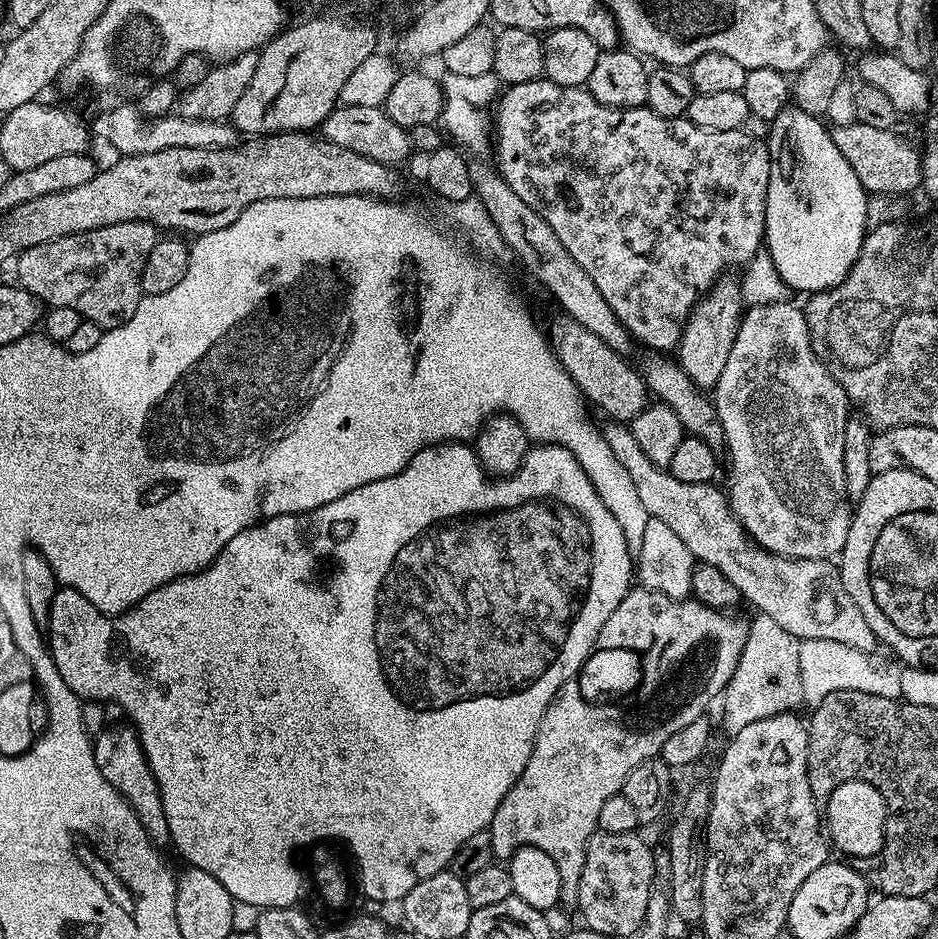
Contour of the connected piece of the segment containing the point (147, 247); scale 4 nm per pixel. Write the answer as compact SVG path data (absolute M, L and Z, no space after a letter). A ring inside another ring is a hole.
M135 220L114 222L114 226L102 226L98 230L86 230L50 242L42 242L15 257L14 280L19 287L34 294L45 305L76 310L83 319L94 322L105 330L117 328L134 318L134 310L138 310L138 302L142 295L142 270L146 270L146 258L150 258L150 250L154 250L157 239L156 225L148 220Z

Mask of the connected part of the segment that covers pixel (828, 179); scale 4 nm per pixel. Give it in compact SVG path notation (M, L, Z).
M795 106L786 107L782 110L782 114L778 114L778 118L770 121L766 143L768 145L768 153L772 159L770 182L766 190L766 218L764 219L764 244L766 245L768 257L774 262L785 289L792 291L793 288L796 292L804 292L803 294L830 290L834 286L841 284L848 277L854 262L860 257L860 251L864 245L864 237L870 228L870 217L868 214L869 193L865 192L862 182L858 182L858 174L854 174L854 169L850 166L850 162L846 162L846 158L842 158L842 150L838 150L838 146L834 146L834 138L829 125L821 117L806 114L806 110Z

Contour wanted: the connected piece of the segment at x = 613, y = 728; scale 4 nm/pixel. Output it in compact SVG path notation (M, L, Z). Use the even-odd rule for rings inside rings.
M639 586L625 591L614 614L606 618L596 643L575 678L560 685L532 744L530 762L499 803L490 825L493 857L507 860L522 846L546 850L562 874L561 901L575 905L582 866L586 866L586 846L598 830L596 819L606 798L621 795L634 766L657 759L670 734L678 734L690 722L701 719L704 711L723 693L742 658L749 625L731 620L723 611L707 608L694 598L675 600L666 594Z

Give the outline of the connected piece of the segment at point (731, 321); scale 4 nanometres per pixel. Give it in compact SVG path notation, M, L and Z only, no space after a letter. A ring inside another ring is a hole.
M725 274L715 280L711 288L697 299L687 322L684 323L684 333L678 349L678 363L680 369L701 390L715 389L718 378L722 378L726 358L730 358L730 346L734 346L740 320L746 311L740 280L732 276L735 275Z

